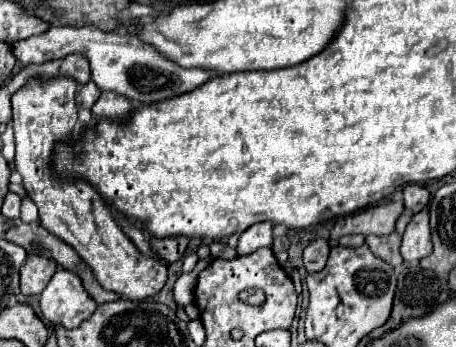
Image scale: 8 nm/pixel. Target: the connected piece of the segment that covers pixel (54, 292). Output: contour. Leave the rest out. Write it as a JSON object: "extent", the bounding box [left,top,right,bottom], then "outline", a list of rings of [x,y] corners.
{"extent":[41,268,97,328],"outline":[[[59,268],[47,288],[41,292],[43,318],[53,326],[77,328],[97,310],[97,302],[85,292],[81,278],[69,270]]]}

